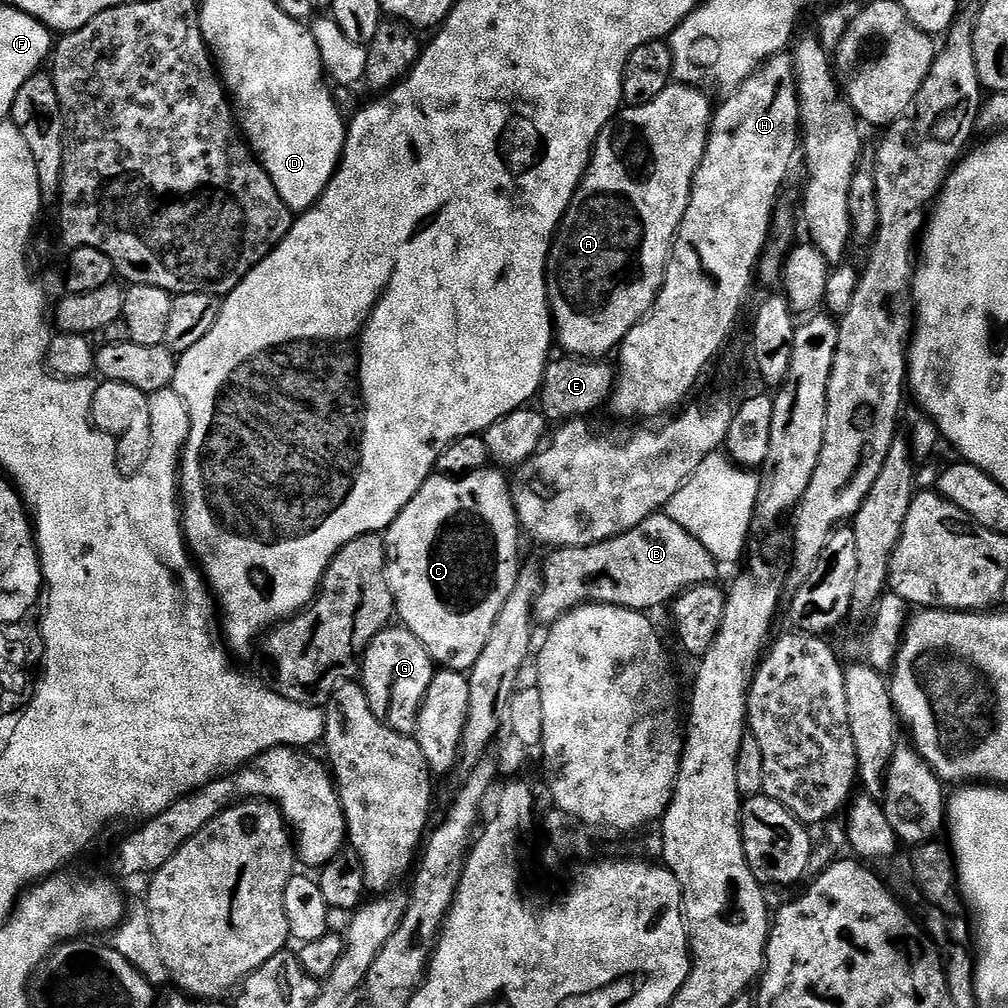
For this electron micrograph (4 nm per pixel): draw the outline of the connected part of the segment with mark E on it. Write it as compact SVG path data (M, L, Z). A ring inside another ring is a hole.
M571 354L561 355L561 360L557 358L549 359L544 377L540 383L540 390L538 393L538 408L548 417L552 422L567 422L577 418L591 417L591 412L596 412L600 407L607 405L612 396L612 388L616 384L617 369L612 368L600 358L581 358Z

